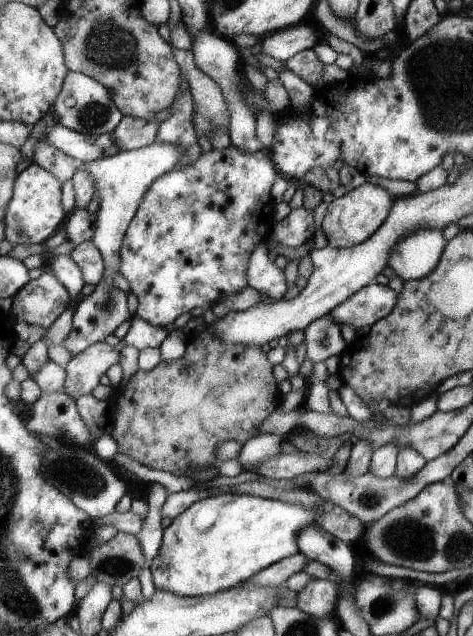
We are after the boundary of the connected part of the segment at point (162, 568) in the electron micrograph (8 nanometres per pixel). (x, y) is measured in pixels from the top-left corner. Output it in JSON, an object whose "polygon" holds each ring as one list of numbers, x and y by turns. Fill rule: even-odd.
{"polygon":[[235,493,201,499,163,529,159,552,150,566,155,588,182,597,233,588,299,551,300,532,319,520,316,509,289,501]]}

